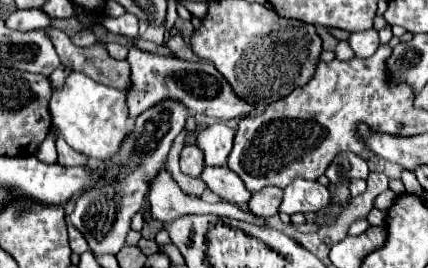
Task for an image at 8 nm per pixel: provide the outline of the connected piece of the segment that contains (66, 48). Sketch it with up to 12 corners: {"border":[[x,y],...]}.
{"border":[[55,27],[51,37],[61,63],[93,81],[127,91],[129,63],[109,57],[103,43],[75,47]]}

